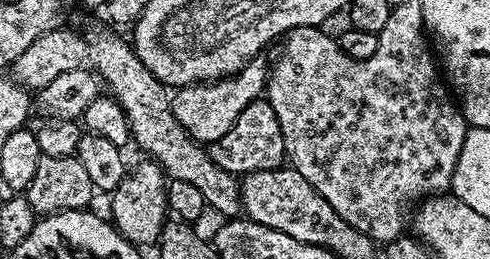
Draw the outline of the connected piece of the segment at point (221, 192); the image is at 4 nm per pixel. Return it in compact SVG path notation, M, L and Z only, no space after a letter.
M95 33L86 44L90 64L109 90L110 96L125 111L134 144L139 144L147 152L144 154L156 161L170 180L198 187L212 210L224 213L222 216L227 219L238 218L241 213L240 178L219 169L217 163L213 163L210 152L200 142L194 141L185 127L181 127L181 123L177 123L171 110L168 86L162 85L143 66L134 48L128 42L126 45L117 34Z

